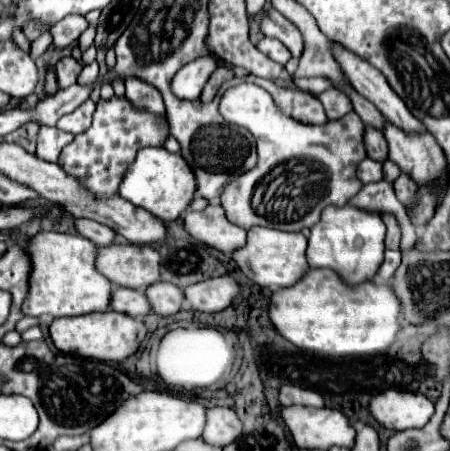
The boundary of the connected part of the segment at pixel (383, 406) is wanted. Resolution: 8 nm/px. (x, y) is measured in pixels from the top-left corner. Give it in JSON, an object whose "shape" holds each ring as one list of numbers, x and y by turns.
{"shape":[[388,389,370,399,370,413,386,429,400,431,426,425,434,413,434,403,422,393,402,393]]}

